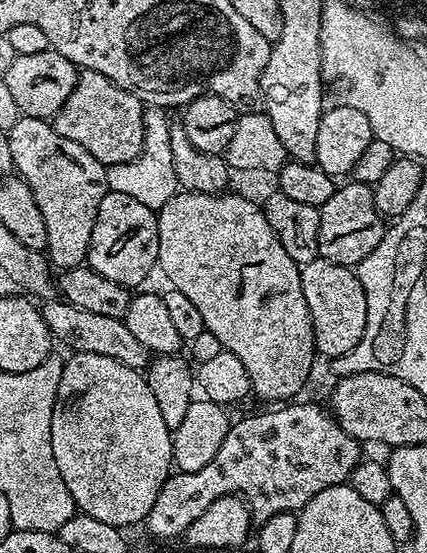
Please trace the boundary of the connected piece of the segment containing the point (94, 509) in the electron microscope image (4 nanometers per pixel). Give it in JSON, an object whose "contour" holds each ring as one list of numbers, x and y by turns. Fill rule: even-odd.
{"contour":[[72,353,65,360,62,371,62,383,58,383,58,395,54,403,53,425,50,427,53,436,54,460,61,471,62,480,79,512,90,515,94,519,102,519,102,523,129,527,136,525,147,518,150,507,154,507,154,499,158,499,158,491,162,491,162,483,170,475,172,464,172,430,166,427,162,414,158,411,158,402,154,399,154,391,150,391,147,376,139,369,131,369,118,359,106,359,106,355,90,355,89,353]]}

